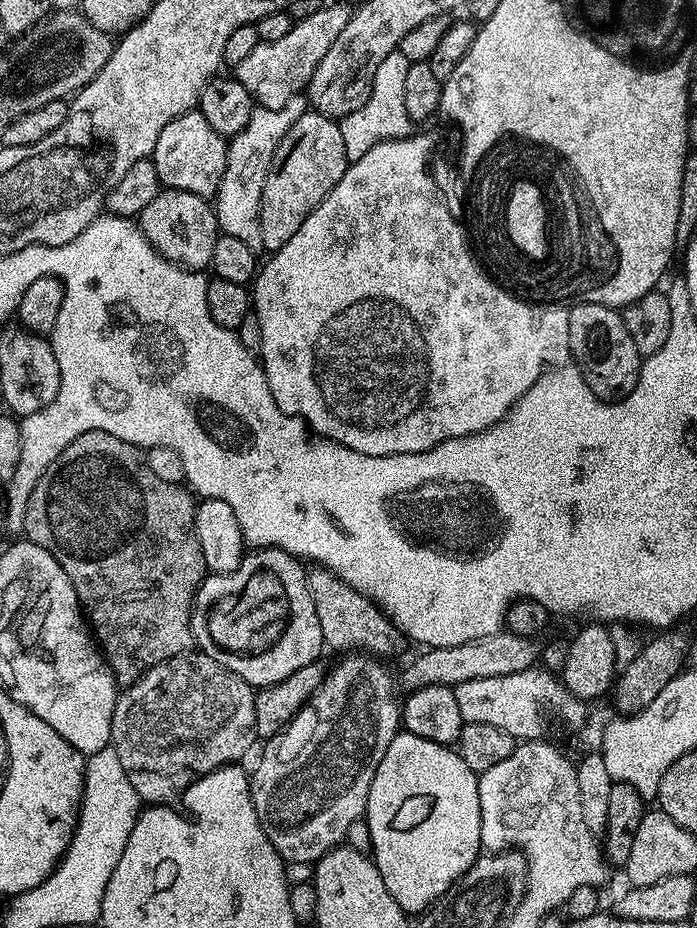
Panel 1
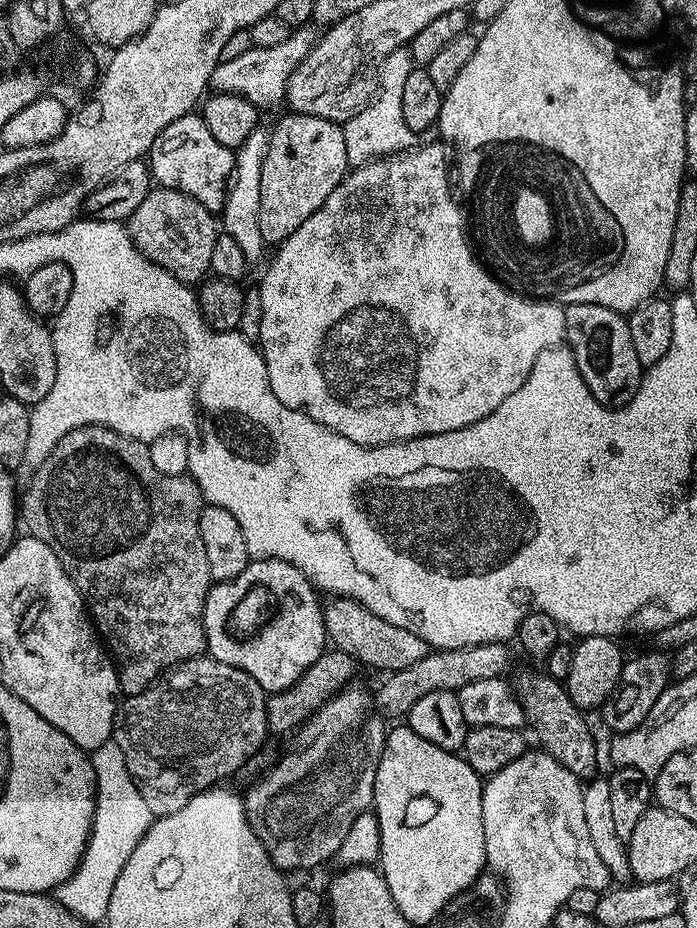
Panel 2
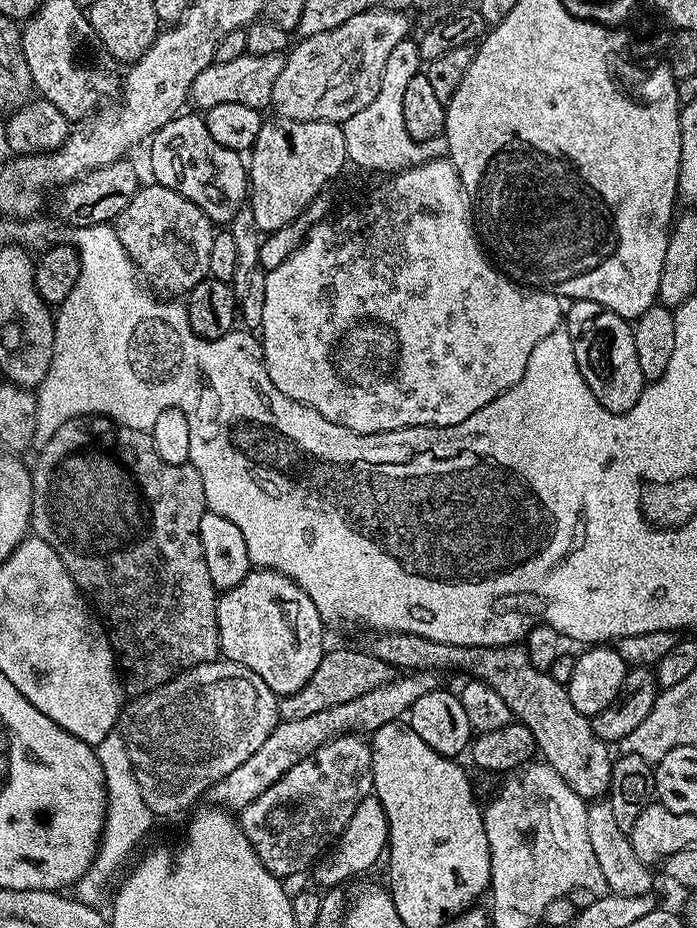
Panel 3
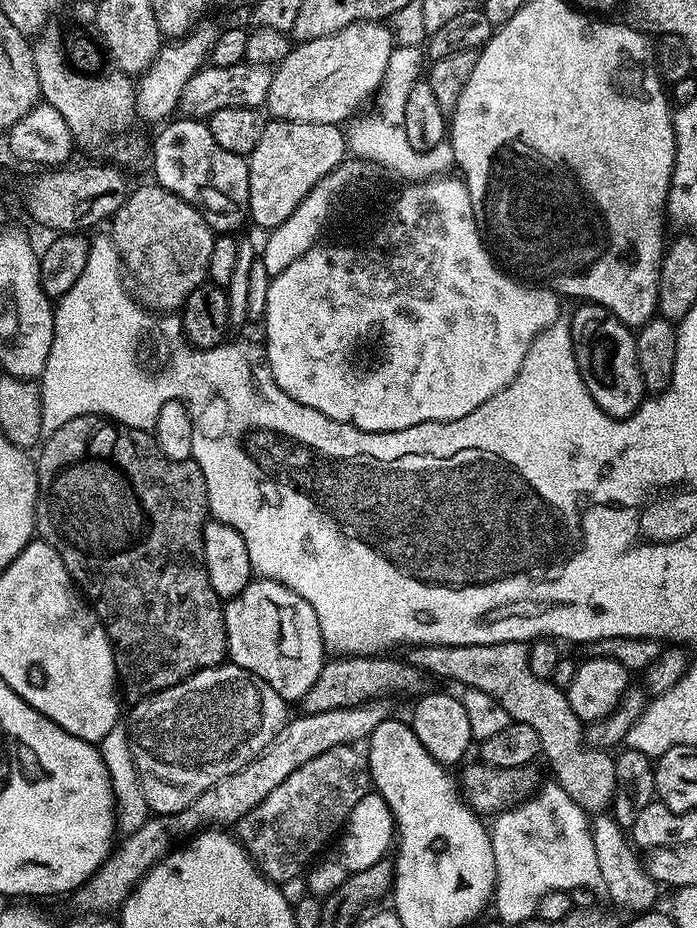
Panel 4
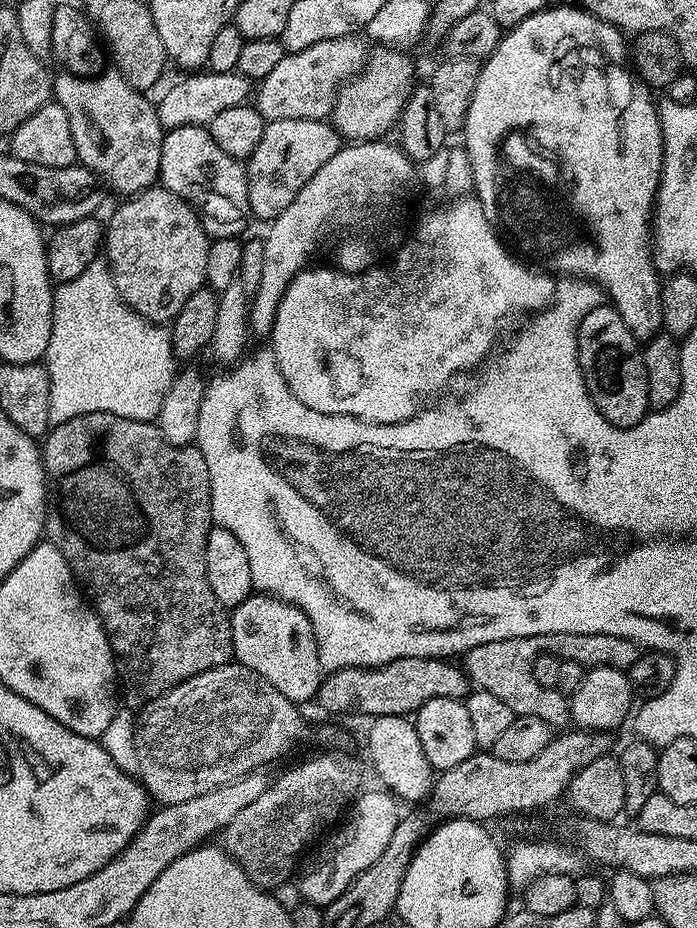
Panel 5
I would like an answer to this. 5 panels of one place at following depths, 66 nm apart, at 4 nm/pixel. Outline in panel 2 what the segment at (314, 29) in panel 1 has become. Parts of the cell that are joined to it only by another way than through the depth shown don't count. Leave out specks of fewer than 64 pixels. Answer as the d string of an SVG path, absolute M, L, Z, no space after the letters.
M311 27L297 28L278 46L266 46L265 48L251 48L246 54L238 54L238 58L221 60L214 70L210 88L213 93L225 92L226 94L238 94L244 96L246 102L250 102L256 108L267 110L276 103L285 99L290 74L310 54L310 50L317 42L317 33L311 32Z

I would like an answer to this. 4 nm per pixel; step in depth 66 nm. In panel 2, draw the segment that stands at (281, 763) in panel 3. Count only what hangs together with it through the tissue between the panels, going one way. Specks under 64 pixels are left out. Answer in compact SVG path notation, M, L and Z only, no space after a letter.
M507 643L475 644L469 648L442 648L429 650L426 658L414 662L414 666L406 666L406 670L387 673L383 677L384 685L375 689L374 704L385 717L407 717L409 710L426 694L434 694L438 690L459 693L462 686L470 686L470 682L478 682L486 678L501 679L504 671L512 664L512 652Z

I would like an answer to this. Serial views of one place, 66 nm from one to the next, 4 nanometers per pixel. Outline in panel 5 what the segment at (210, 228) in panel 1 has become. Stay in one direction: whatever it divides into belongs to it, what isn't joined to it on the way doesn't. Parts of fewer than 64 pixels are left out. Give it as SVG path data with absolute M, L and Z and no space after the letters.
M163 186L147 188L127 197L112 212L104 233L103 251L106 253L108 269L112 271L112 281L123 298L125 304L137 312L143 320L152 324L167 325L186 306L186 298L194 294L194 290L206 284L206 250L210 237L200 224L196 211L185 200L178 198Z

